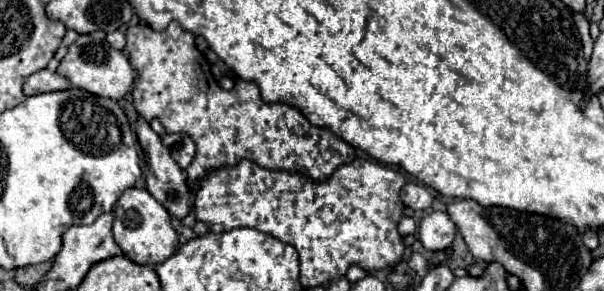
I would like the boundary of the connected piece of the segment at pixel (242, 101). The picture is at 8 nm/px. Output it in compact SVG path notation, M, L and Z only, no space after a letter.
M176 21L170 23L170 27L162 33L150 29L148 25L136 25L128 27L126 31L126 53L132 63L132 67L138 71L138 77L132 87L134 107L138 115L152 121L154 117L160 119L166 133L186 133L192 137L198 149L198 159L192 161L192 165L186 169L188 185L194 191L196 183L210 171L210 169L222 169L222 167L234 167L242 159L250 159L258 163L260 167L272 169L272 171L290 171L300 173L316 183L324 183L336 167L354 161L356 149L330 133L328 129L312 125L296 107L290 107L286 103L264 103L260 97L260 89L256 83L248 83L238 79L232 91L224 91L218 87L210 75L210 65L206 57L196 49L194 35L184 31Z

